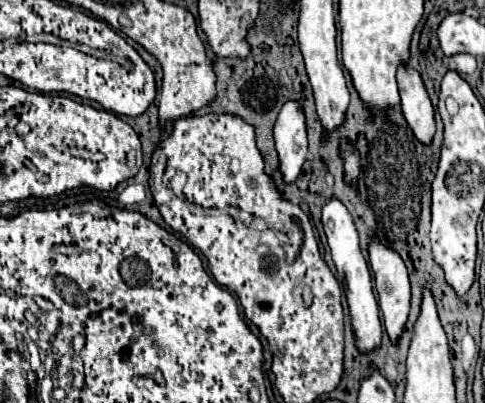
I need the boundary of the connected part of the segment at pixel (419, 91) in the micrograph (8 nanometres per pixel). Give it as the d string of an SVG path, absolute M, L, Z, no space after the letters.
M399 64L397 84L401 94L401 110L409 128L415 132L419 140L429 144L435 134L435 110L431 106L421 74L415 70L413 64Z

